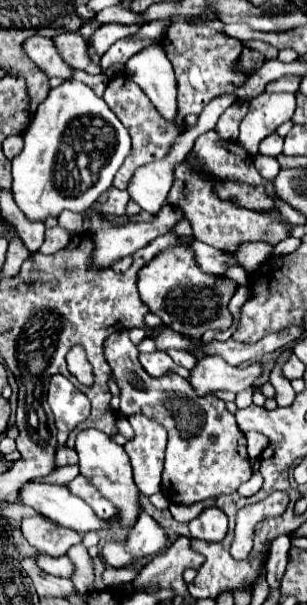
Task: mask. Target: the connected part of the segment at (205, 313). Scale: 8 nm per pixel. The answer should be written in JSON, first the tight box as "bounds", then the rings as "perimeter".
{"bounds":[138,236,238,338],"perimeter":[[[178,236],[180,246],[172,250],[164,250],[148,262],[138,274],[138,292],[142,302],[150,308],[150,312],[158,314],[162,322],[178,334],[190,338],[202,338],[206,330],[228,330],[232,326],[232,314],[228,310],[228,302],[234,296],[238,282],[232,278],[218,278],[214,274],[206,274],[200,270],[196,262],[196,254],[192,254],[192,236]]]}

